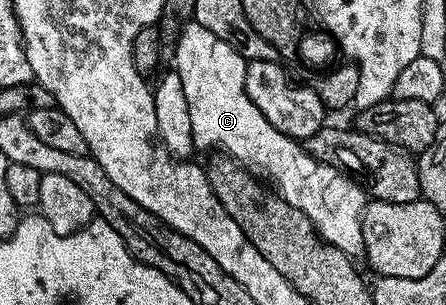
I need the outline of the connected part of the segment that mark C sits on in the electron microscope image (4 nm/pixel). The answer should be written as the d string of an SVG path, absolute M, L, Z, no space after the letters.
M195 18L189 19L181 27L174 44L176 44L174 71L178 74L178 78L182 78L186 106L190 106L193 145L197 149L216 148L212 150L219 150L236 163L244 165L253 176L271 185L286 203L305 212L312 219L317 233L326 234L327 243L335 244L349 254L359 253L362 248L360 217L364 215L366 203L364 189L339 168L315 160L301 141L282 134L282 130L278 130L274 126L270 126L270 122L266 122L262 110L258 110L258 106L254 106L254 102L250 102L250 98L244 92L248 61L242 54L238 54L238 50L234 50L234 46L222 42L222 38L218 38L218 34L210 34L210 30L206 30L206 26L199 24Z

